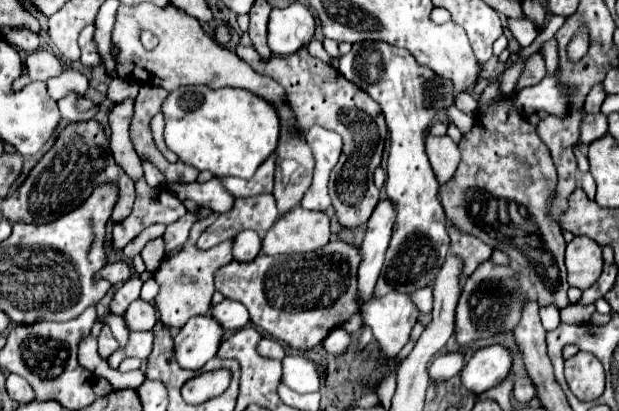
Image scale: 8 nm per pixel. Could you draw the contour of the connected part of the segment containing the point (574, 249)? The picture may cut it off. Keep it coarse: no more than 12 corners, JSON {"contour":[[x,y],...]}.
{"contour":[[586,237],[566,247],[568,283],[588,289],[602,273],[602,247]]}

